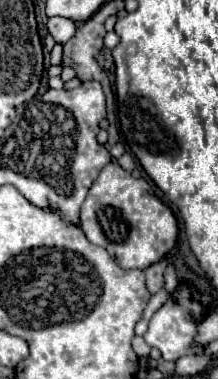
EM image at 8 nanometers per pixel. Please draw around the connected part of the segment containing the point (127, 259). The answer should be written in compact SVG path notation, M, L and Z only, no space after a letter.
M112 162L102 168L82 204L80 228L92 244L106 248L120 268L148 268L164 258L176 246L178 238L178 224L172 210L150 194L150 184L144 178L132 178L130 172Z

